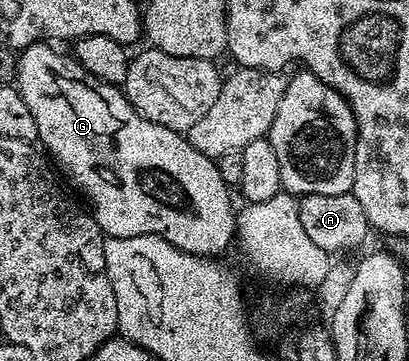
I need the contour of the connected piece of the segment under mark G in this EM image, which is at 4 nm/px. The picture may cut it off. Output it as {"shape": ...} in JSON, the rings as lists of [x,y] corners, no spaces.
{"shape":[[[39,43],[29,45],[21,50],[16,61],[16,87],[20,95],[24,95],[24,103],[28,103],[28,111],[32,111],[32,119],[36,119],[36,131],[38,141],[44,146],[45,152],[56,162],[57,168],[70,176],[70,181],[76,188],[82,189],[84,196],[90,200],[88,204],[89,212],[93,213],[94,221],[102,229],[106,237],[135,237],[136,235],[148,235],[157,233],[168,243],[172,243],[185,253],[192,253],[197,257],[217,258],[218,253],[225,251],[229,245],[233,246],[236,241],[236,205],[230,202],[231,186],[220,179],[220,171],[215,158],[204,155],[192,147],[189,136],[183,135],[176,130],[169,130],[168,127],[161,126],[158,122],[149,121],[134,109],[132,103],[126,98],[126,94],[117,85],[110,85],[106,81],[101,81],[96,75],[92,75],[83,65],[74,60],[73,56],[57,53],[53,49],[53,44]]]}

